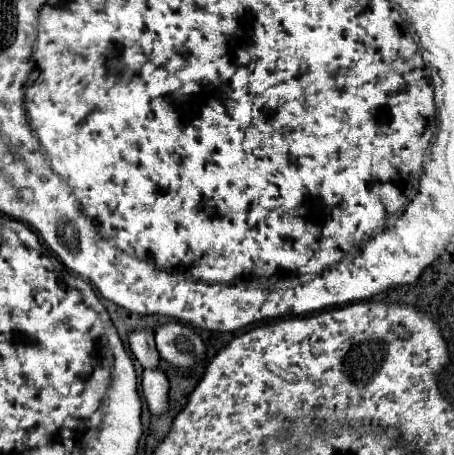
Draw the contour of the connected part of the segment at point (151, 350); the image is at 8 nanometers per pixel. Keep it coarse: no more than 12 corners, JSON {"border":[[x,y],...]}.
{"border":[[152,330],[130,334],[130,350],[142,368],[158,368]]}

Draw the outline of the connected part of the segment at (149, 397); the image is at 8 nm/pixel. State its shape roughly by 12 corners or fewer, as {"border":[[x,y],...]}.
{"border":[[144,370],[142,394],[152,414],[168,410],[162,370]]}

